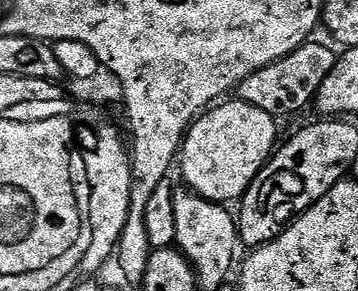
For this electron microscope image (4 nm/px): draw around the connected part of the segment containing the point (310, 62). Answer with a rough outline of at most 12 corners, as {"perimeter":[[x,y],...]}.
{"perimeter":[[311,38],[248,74],[237,99],[275,118],[315,103],[339,58]]}

